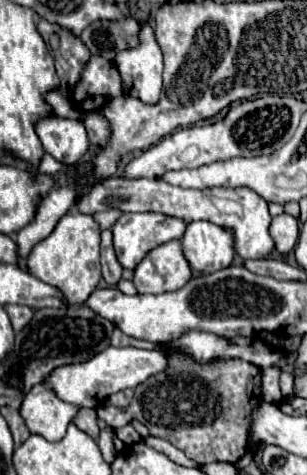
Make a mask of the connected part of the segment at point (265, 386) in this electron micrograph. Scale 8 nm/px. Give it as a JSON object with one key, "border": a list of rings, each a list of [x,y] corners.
{"border":[[[273,366],[273,368],[267,368],[263,370],[263,380],[261,380],[261,394],[263,394],[263,400],[265,402],[281,402],[283,396],[281,396],[281,390],[279,390],[279,368]]]}

